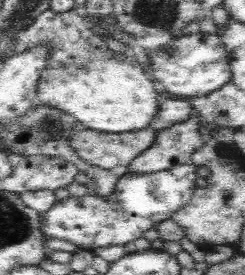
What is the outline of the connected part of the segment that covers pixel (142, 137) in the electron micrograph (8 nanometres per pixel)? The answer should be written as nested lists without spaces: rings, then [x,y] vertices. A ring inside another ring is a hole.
[[[89,128],[72,139],[76,154],[92,165],[110,170],[123,170],[135,157],[156,143],[161,131],[148,128],[124,134],[104,134]]]

